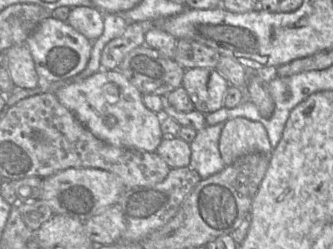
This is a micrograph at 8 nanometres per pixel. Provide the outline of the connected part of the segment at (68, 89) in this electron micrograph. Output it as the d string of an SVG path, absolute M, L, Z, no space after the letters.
M101 69L80 82L70 82L49 92L54 92L58 101L95 137L109 145L155 152L164 138L162 115L144 105L142 93L117 69Z

